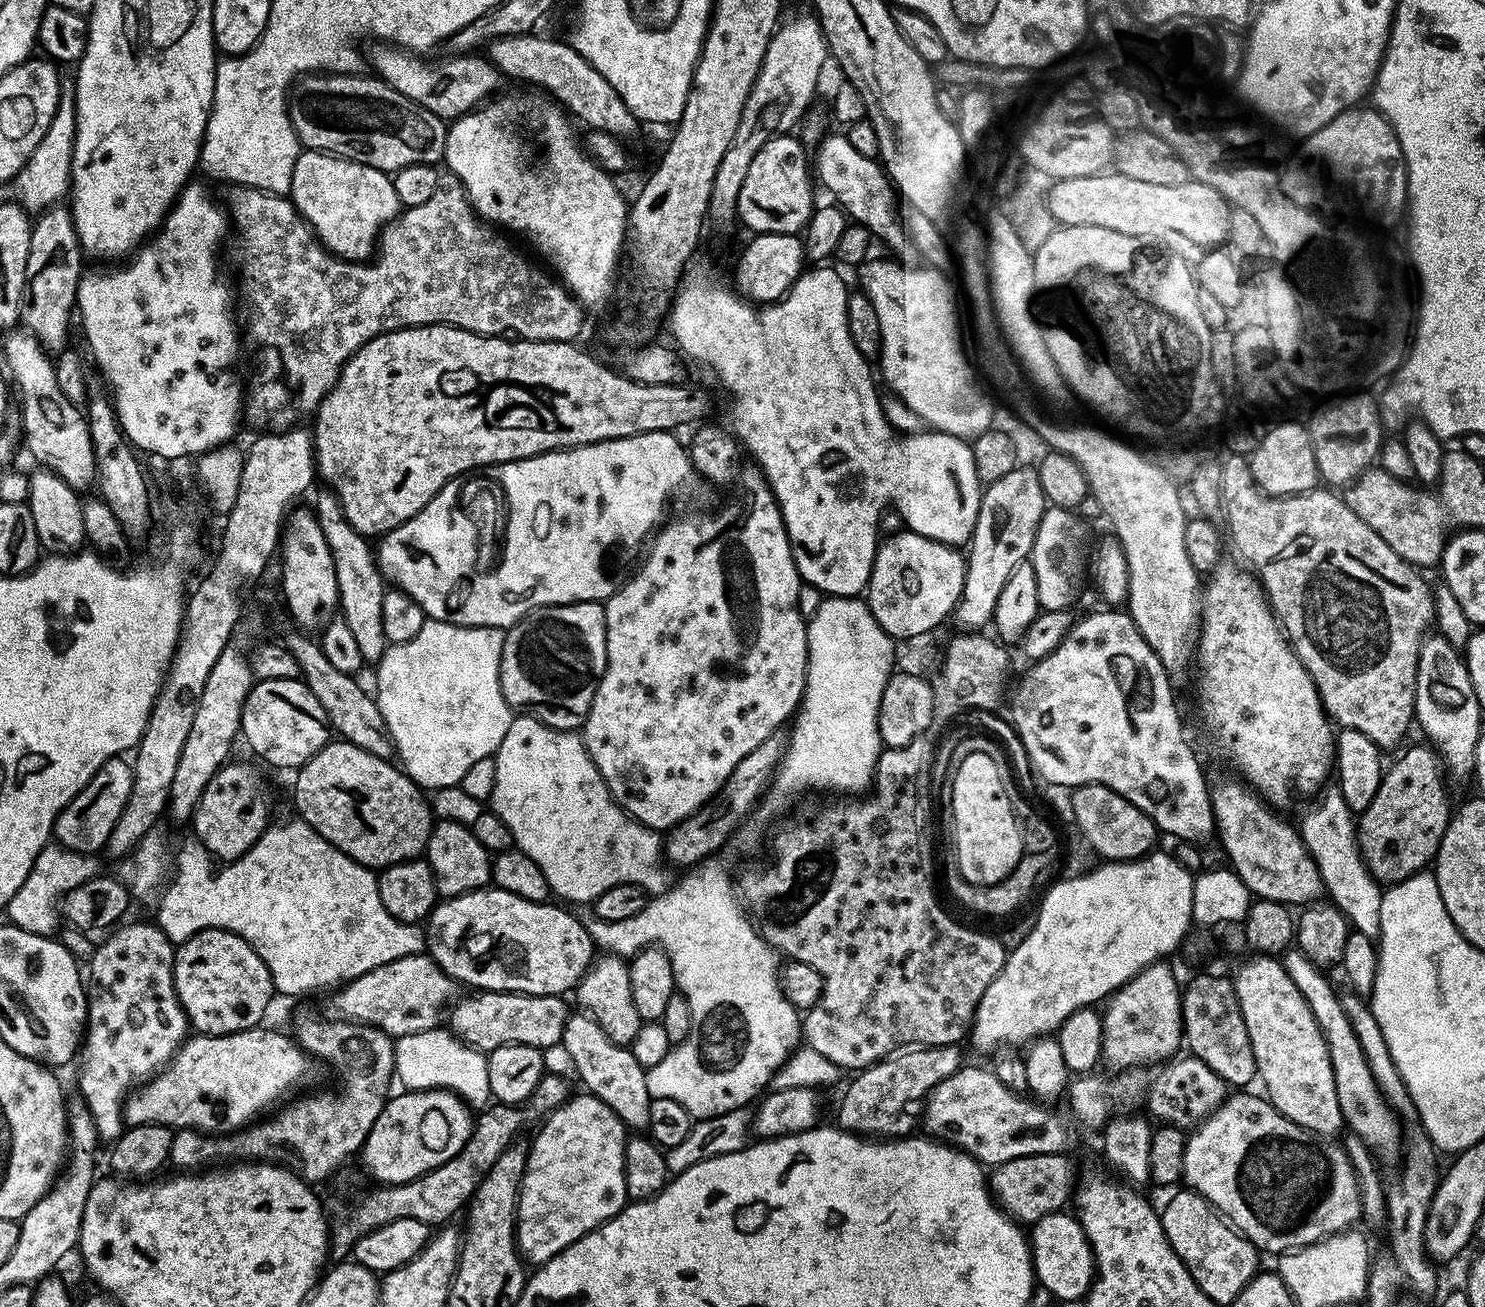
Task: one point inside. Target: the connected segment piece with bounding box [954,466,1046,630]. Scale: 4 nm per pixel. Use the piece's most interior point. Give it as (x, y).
(1010, 511)

